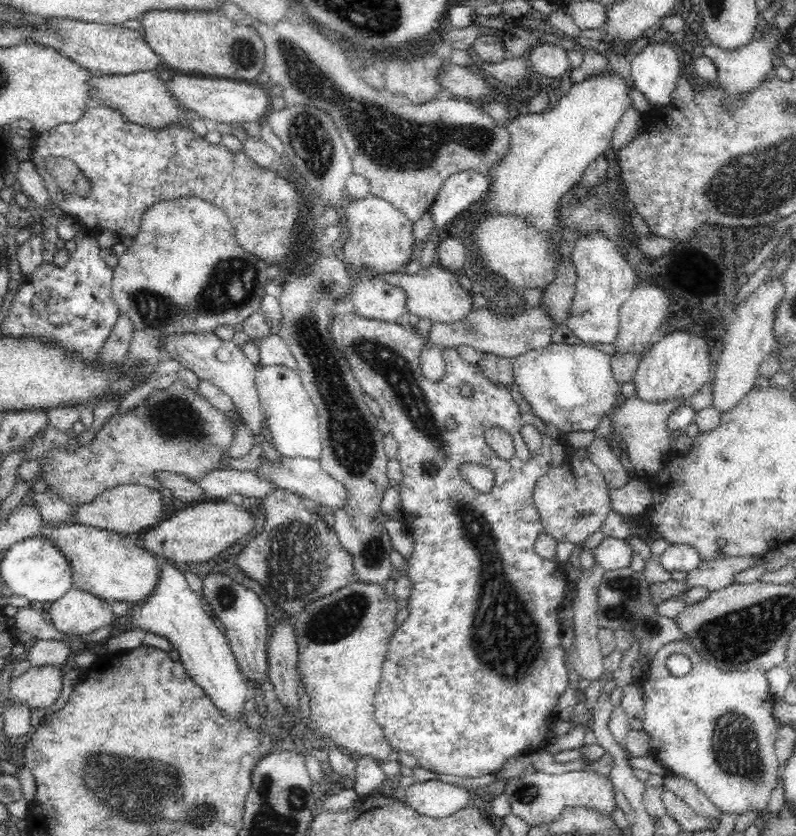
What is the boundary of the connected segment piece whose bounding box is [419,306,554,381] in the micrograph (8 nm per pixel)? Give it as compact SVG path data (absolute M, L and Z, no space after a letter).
M539 306L516 317L504 317L488 308L472 309L460 322L454 322L448 326L441 322L432 324L425 345L419 352L419 367L427 379L440 380L445 372L442 352L446 349L454 350L460 346L470 346L485 354L493 354L512 361L516 356L522 356L526 352L546 349L551 344L550 335L553 329L551 322Z

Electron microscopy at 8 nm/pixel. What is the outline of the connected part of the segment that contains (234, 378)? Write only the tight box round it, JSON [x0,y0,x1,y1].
[161,332,269,439]

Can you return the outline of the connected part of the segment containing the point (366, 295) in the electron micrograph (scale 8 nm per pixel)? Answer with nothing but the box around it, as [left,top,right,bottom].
[353,280,405,323]

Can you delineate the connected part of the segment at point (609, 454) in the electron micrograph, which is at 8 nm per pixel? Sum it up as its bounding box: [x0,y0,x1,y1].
[587,437,628,488]

